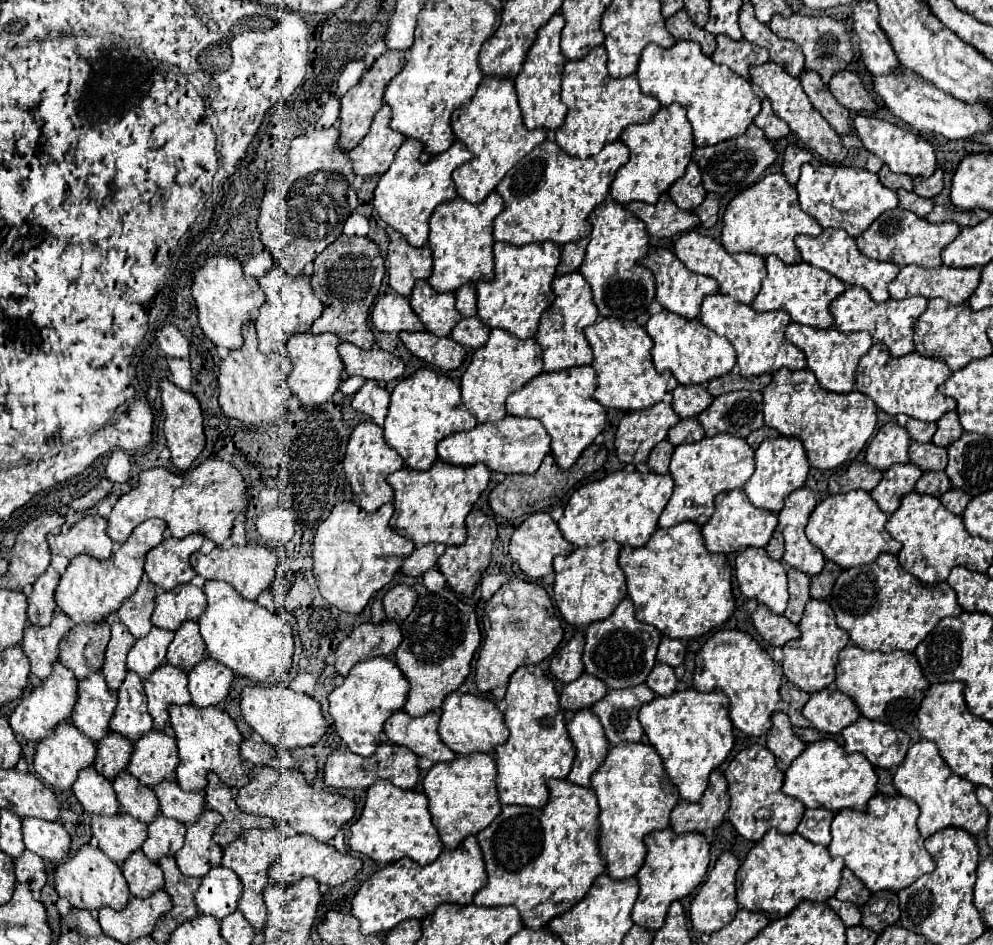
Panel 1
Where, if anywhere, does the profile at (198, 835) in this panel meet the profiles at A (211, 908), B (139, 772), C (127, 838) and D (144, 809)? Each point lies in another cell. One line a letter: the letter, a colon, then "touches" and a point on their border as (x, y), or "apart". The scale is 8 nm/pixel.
A: touches (209, 870)
B: apart
C: apart
D: apart

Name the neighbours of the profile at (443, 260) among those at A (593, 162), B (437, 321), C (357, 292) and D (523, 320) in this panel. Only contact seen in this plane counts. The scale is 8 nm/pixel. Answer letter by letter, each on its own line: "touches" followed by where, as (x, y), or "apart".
A: touches (497, 214)
B: touches (438, 291)
C: apart
D: touches (493, 266)

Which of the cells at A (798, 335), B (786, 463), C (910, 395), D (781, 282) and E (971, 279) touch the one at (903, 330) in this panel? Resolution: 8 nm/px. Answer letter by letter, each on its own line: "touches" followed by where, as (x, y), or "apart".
A: touches (855, 331)
B: apart
C: touches (889, 351)
D: touches (831, 302)
E: touches (908, 297)

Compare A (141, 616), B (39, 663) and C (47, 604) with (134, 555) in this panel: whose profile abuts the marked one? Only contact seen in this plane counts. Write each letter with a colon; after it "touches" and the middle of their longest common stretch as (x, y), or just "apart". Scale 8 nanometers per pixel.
A: touches (130, 595)
B: touches (68, 617)
C: touches (55, 592)

